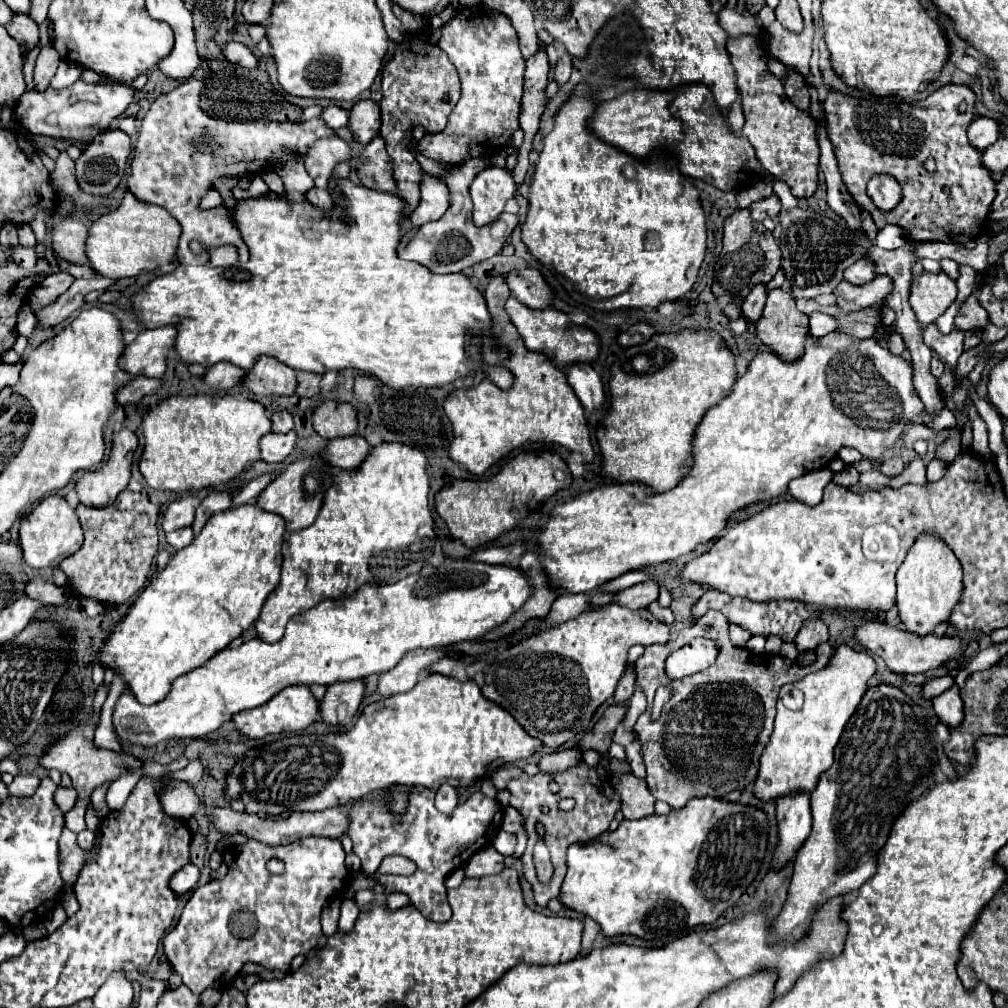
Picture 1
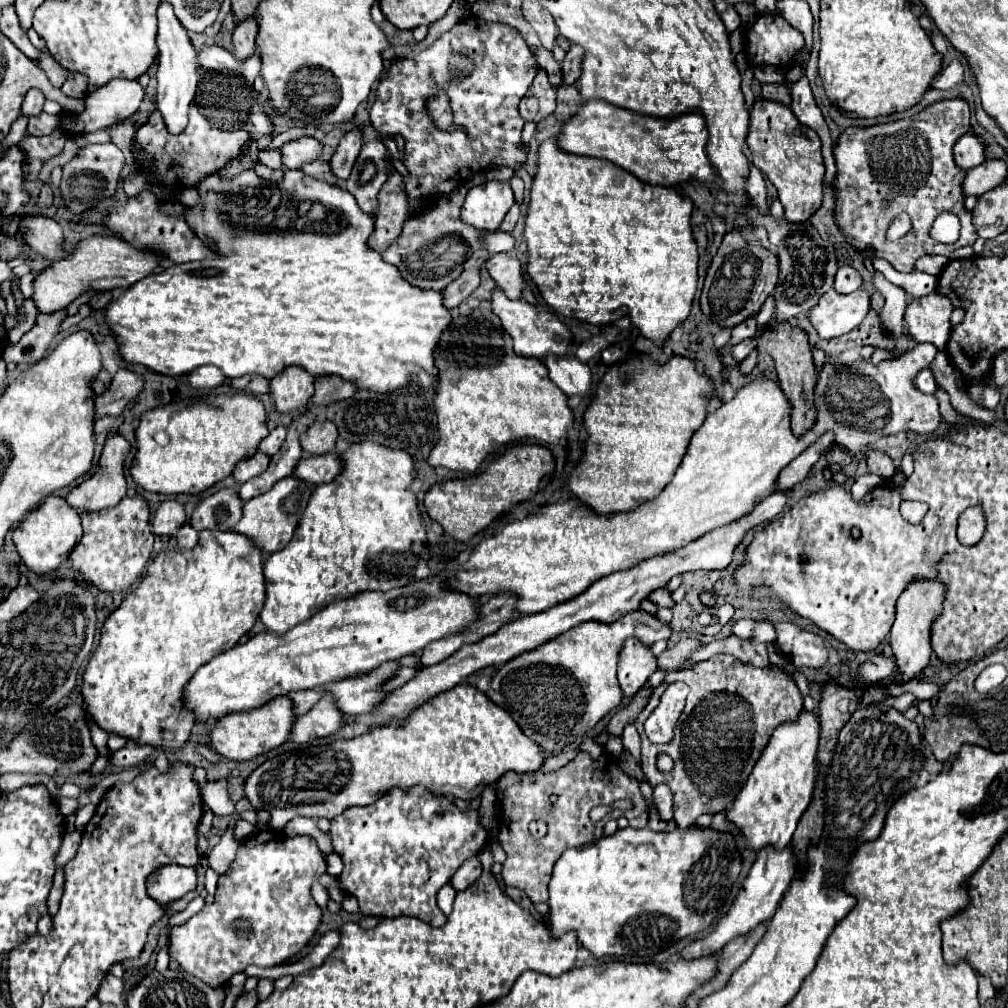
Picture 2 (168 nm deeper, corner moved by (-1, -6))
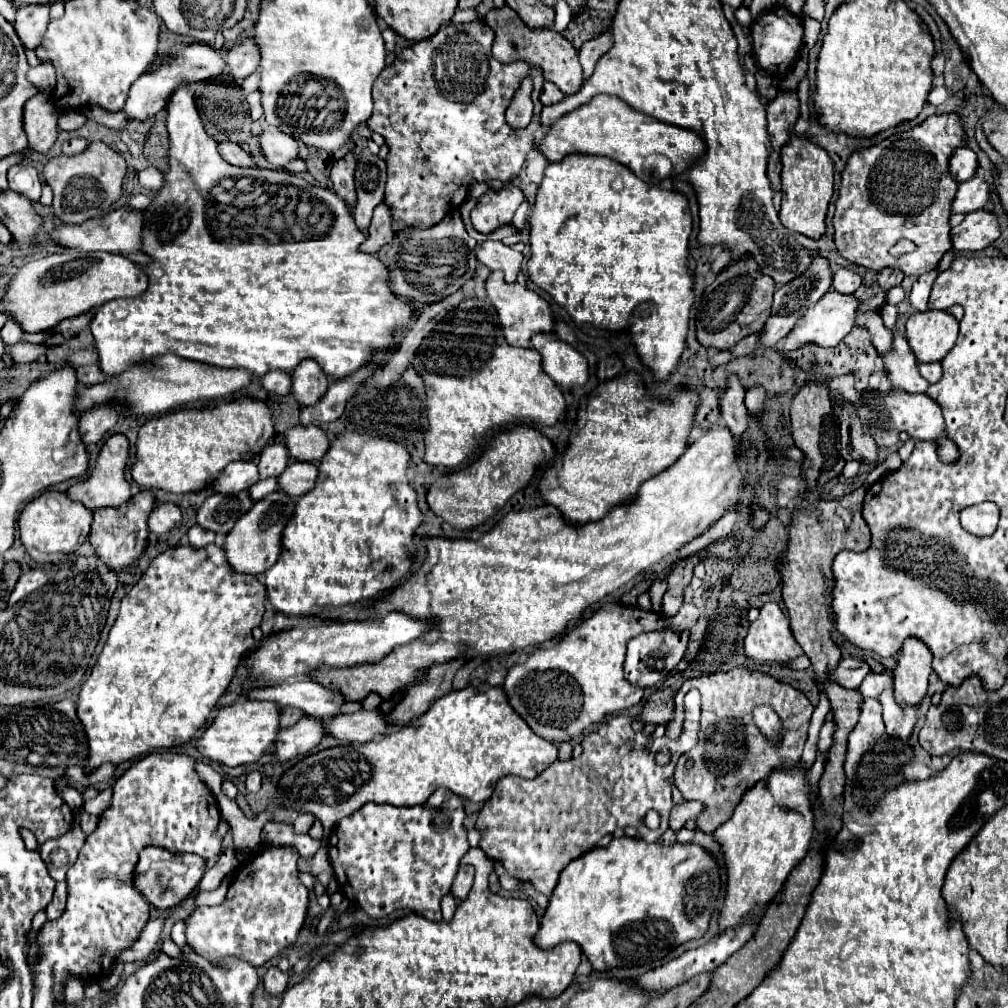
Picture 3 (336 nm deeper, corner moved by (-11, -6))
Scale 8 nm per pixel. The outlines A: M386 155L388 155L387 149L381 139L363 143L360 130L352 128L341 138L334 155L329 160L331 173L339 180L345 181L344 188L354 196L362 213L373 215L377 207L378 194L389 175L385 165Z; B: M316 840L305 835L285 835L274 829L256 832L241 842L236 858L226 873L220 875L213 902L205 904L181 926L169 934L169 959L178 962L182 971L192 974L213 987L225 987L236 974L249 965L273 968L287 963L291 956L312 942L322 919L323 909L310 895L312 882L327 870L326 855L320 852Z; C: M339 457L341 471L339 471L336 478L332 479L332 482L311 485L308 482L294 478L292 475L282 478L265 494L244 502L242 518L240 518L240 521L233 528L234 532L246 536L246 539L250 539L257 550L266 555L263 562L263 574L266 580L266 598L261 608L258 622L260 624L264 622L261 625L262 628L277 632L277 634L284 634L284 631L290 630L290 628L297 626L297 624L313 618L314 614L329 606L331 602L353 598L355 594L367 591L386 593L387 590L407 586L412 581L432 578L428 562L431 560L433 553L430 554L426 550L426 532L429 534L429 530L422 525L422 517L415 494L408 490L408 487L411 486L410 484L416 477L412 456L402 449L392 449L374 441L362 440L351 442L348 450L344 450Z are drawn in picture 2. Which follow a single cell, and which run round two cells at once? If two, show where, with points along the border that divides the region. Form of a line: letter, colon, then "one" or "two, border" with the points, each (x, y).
A: two, border (363, 143), (353, 162), (351, 172), (345, 181)
B: one
C: two, border (315, 485), (306, 500), (305, 507), (297, 520), (292, 536), (281, 549), (266, 556)

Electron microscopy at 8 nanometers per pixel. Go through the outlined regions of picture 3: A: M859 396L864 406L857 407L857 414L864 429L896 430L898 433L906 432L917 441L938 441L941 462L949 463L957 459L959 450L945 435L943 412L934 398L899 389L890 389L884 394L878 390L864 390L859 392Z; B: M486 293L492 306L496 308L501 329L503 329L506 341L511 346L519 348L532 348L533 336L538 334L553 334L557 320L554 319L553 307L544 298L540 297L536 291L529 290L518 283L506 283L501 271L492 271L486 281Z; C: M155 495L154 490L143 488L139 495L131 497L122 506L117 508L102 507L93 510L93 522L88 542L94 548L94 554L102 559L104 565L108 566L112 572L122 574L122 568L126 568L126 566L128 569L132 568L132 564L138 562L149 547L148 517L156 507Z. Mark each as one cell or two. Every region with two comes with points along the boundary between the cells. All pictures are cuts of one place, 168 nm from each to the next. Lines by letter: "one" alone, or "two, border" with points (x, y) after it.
A: one
B: one
C: one

